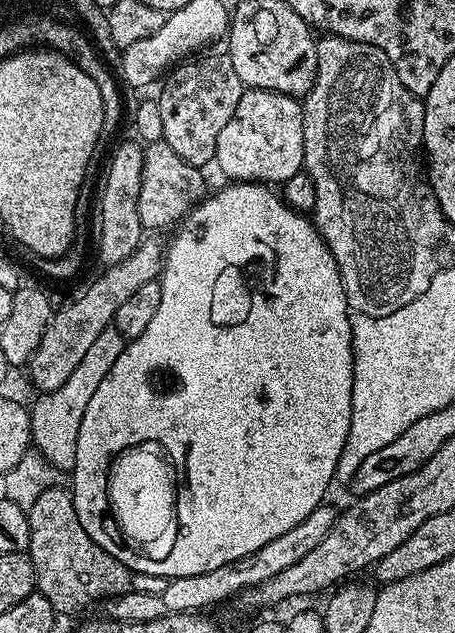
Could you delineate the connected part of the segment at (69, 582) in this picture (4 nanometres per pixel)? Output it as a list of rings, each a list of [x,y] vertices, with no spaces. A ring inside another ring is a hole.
[[[54,488],[43,492],[39,500],[35,500],[33,506],[28,507],[27,513],[31,524],[31,540],[27,551],[37,577],[37,590],[47,600],[51,600],[54,611],[65,614],[73,614],[76,610],[81,610],[84,606],[89,606],[92,602],[104,603],[111,598],[118,598],[120,594],[125,594],[131,588],[131,572],[111,552],[99,548],[91,536],[87,536],[87,528],[79,524],[79,512],[75,512],[73,495],[68,489]]]

